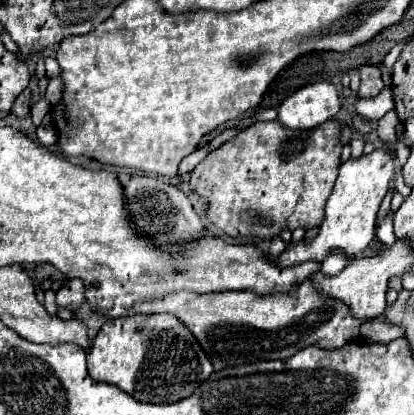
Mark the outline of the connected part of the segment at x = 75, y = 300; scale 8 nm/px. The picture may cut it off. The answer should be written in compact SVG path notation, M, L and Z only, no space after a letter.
M70 280L56 292L56 306L76 310L84 300L84 284L80 280Z

